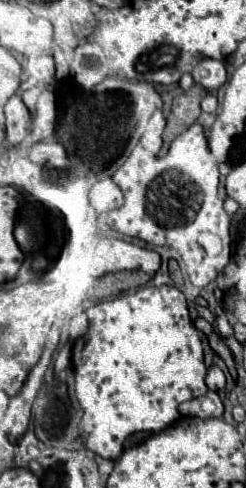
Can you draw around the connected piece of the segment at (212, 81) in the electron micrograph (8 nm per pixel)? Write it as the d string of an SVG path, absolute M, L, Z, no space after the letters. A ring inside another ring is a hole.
M215 59L199 61L195 69L191 71L191 75L195 83L203 85L205 89L219 89L227 81L227 71L225 71L223 61L215 61Z

